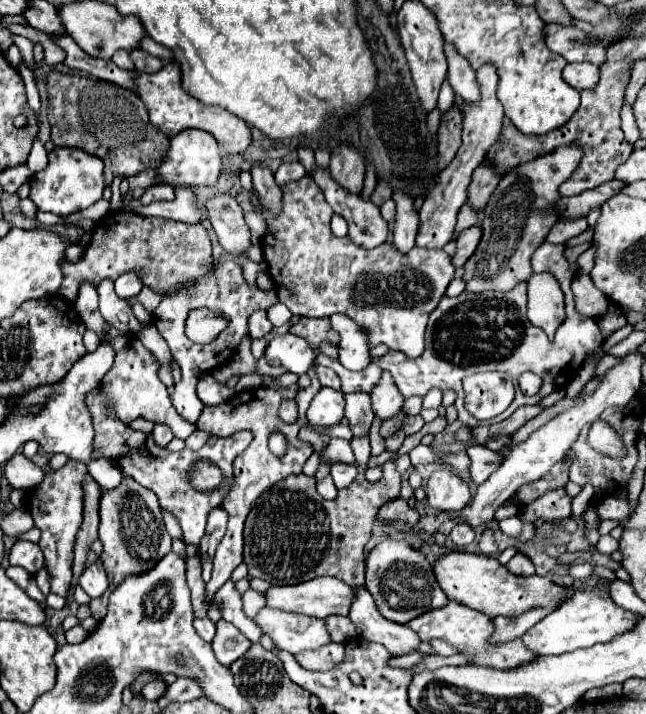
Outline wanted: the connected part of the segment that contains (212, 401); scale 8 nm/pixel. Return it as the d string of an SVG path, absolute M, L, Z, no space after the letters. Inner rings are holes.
M205 376L197 384L197 394L199 394L203 404L215 406L215 404L221 404L221 402L229 400L233 396L233 390L227 388L225 384L219 384L213 376Z

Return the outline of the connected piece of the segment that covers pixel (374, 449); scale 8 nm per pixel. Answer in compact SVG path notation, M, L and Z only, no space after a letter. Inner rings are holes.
M375 416L373 426L371 426L371 430L369 430L369 436L371 436L371 454L373 454L373 456L379 456L381 452L385 452L385 440L383 440L383 436L379 434L379 426L381 426L381 420L377 420L377 416Z

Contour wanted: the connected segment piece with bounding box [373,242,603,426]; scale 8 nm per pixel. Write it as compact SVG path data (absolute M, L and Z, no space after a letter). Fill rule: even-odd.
M543 242L533 258L531 258L531 268L533 272L549 272L557 278L561 284L561 290L565 294L565 312L567 318L565 322L557 328L553 340L547 338L547 334L527 322L527 282L519 282L513 290L509 292L463 292L455 298L445 296L439 306L431 312L429 316L429 338L425 342L425 352L419 358L409 358L403 352L389 350L381 358L373 358L375 364L379 364L383 370L391 372L399 392L403 398L409 396L425 396L431 388L441 388L441 390L455 390L457 392L457 410L459 410L459 420L465 426L481 426L481 424L495 424L505 418L509 418L519 406L525 404L539 404L545 396L549 396L553 390L565 386L569 382L569 368L571 372L579 370L581 364L585 362L585 356L589 350L597 350L603 342L599 326L591 318L583 318L575 310L573 294L571 294L571 280L575 276L577 268L577 258L583 254L591 242L579 244L575 248L563 246L563 244L547 244ZM487 370L503 370L507 372L513 382L517 384L517 378L521 372L535 372L543 378L543 388L535 396L523 396L519 386L515 390L515 400L513 404L499 416L491 420L477 420L471 416L465 408L465 398L461 396L461 380L469 374L475 372L487 372Z

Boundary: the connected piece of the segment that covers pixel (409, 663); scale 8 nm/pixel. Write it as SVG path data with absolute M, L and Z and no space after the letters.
M409 654L409 656L401 656L401 658L391 658L389 666L393 666L393 668L413 668L421 658L423 658L423 654Z

